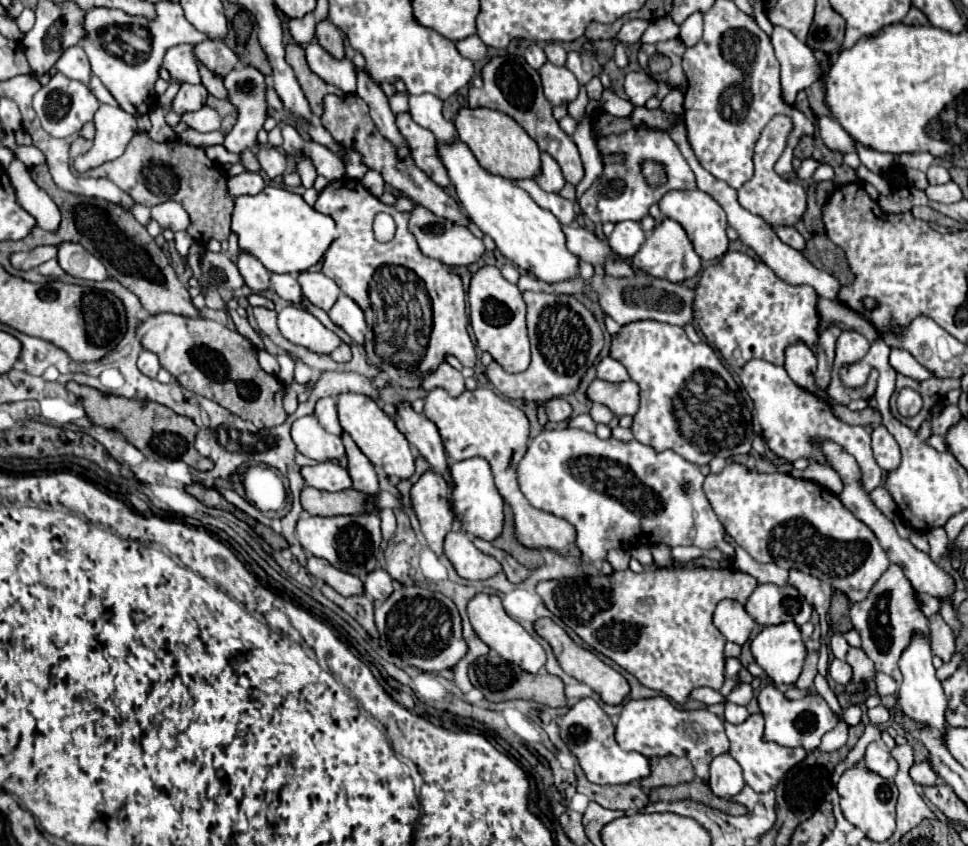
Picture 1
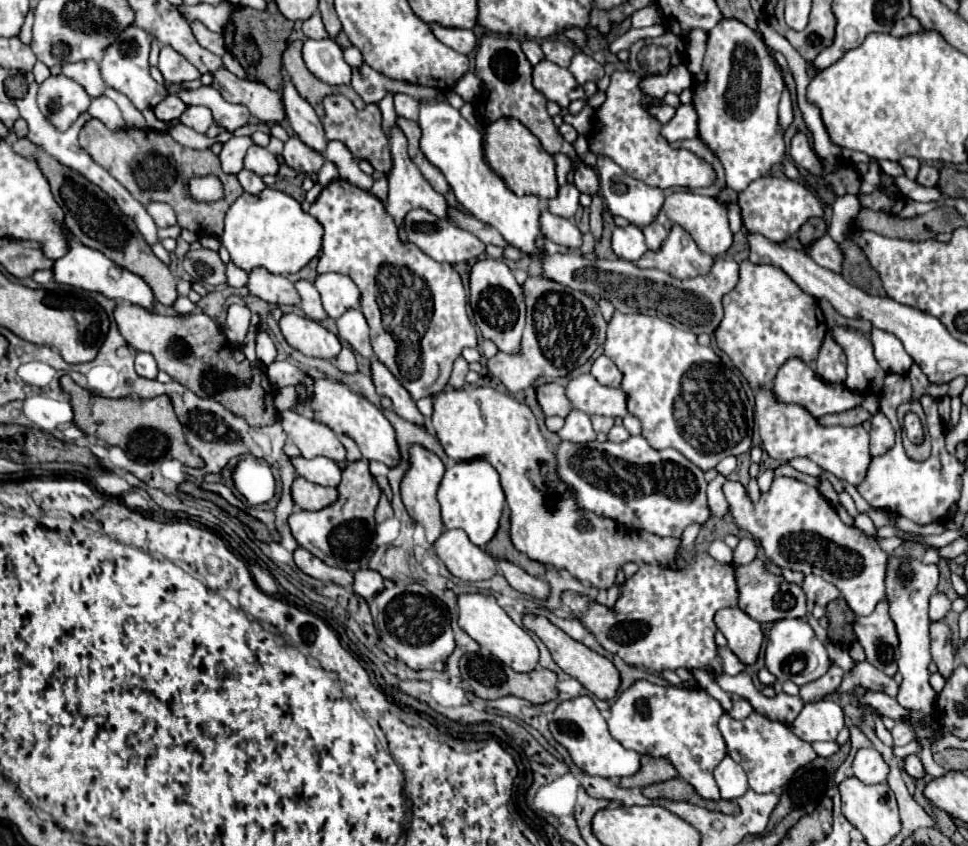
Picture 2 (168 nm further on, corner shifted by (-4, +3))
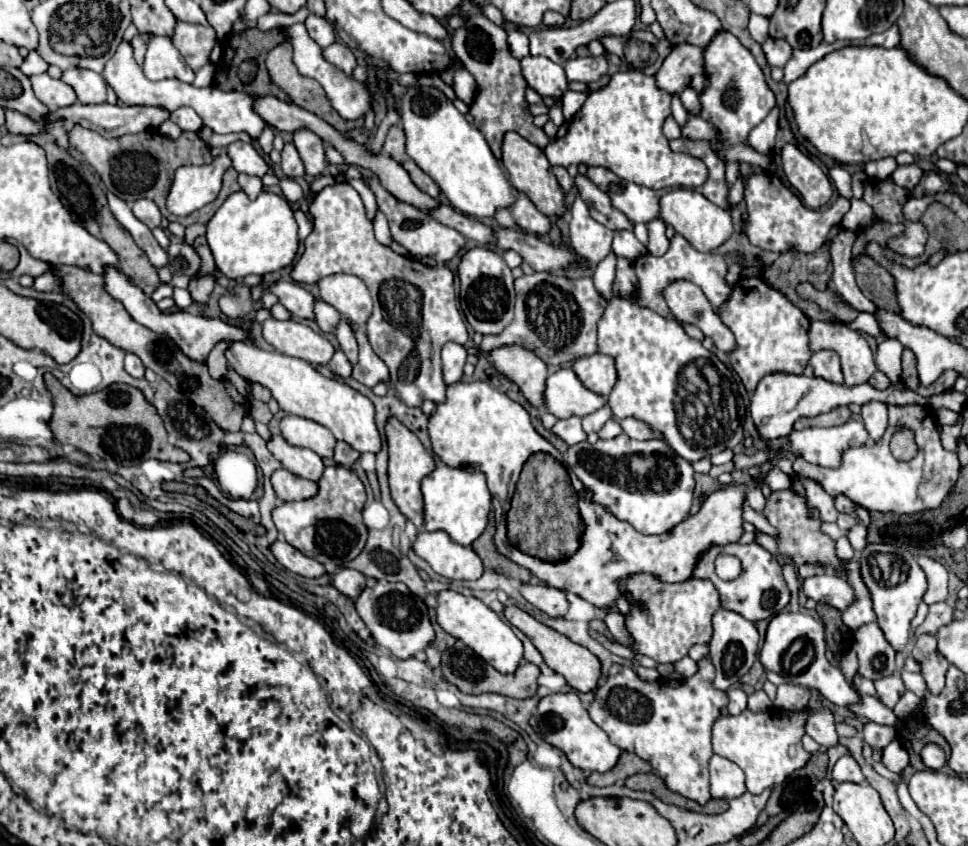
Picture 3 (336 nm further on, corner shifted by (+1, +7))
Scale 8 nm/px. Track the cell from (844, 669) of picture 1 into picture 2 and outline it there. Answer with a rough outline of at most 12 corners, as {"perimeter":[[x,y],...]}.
{"perimeter":[[831,665],[827,675],[803,685],[807,703],[829,697],[841,685],[843,671]]}

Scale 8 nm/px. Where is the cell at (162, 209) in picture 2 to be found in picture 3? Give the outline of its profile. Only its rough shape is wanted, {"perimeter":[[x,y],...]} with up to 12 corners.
{"perimeter":[[138,199],[132,211],[150,229],[162,221],[158,205]]}

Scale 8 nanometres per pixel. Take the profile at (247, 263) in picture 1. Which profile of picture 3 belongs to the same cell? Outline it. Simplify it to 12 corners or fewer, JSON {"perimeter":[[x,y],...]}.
{"perimeter":[[296,281],[264,283],[264,293],[300,319],[312,319],[314,297]]}

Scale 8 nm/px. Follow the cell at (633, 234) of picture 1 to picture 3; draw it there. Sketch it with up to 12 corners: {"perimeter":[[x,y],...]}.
{"perimeter":[[616,231],[612,251],[634,261],[648,253],[632,231]]}

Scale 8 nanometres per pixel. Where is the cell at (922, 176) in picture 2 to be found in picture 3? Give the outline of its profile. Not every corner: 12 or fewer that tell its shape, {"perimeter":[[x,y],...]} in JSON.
{"perimeter":[[916,163],[892,173],[896,185],[912,191],[922,171]]}

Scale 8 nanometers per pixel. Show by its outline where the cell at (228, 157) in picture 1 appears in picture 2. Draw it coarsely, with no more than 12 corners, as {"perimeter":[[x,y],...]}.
{"perimeter":[[251,145],[245,169],[259,177],[275,175],[277,157],[265,147]]}

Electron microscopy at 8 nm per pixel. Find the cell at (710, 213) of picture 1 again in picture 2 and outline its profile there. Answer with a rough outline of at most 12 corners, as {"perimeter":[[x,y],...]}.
{"perimeter":[[691,191],[663,211],[713,257],[733,243],[727,207]]}

